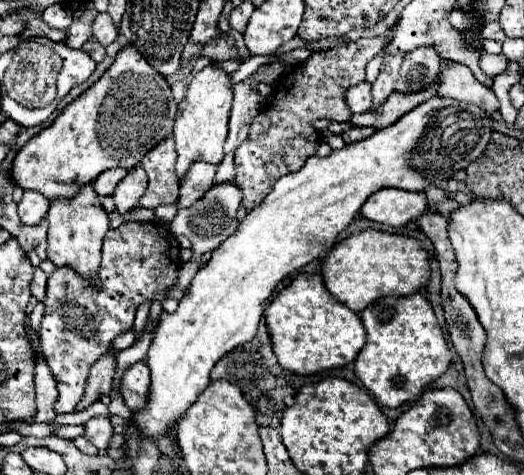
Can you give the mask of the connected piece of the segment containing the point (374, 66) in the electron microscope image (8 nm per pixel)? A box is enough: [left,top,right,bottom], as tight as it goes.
[366,56,383,83]

